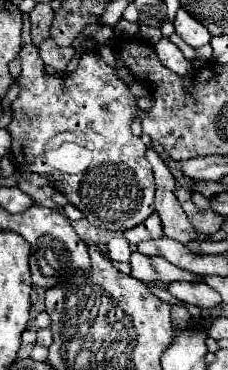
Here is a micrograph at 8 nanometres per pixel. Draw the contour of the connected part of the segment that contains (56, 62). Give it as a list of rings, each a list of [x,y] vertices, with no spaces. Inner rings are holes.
[[[48,37],[46,41],[40,43],[40,57],[44,59],[44,65],[48,69],[54,69],[54,71],[64,71],[68,67],[68,63],[72,61],[74,57],[74,47],[60,47],[60,45],[54,45],[56,41],[52,37]]]

